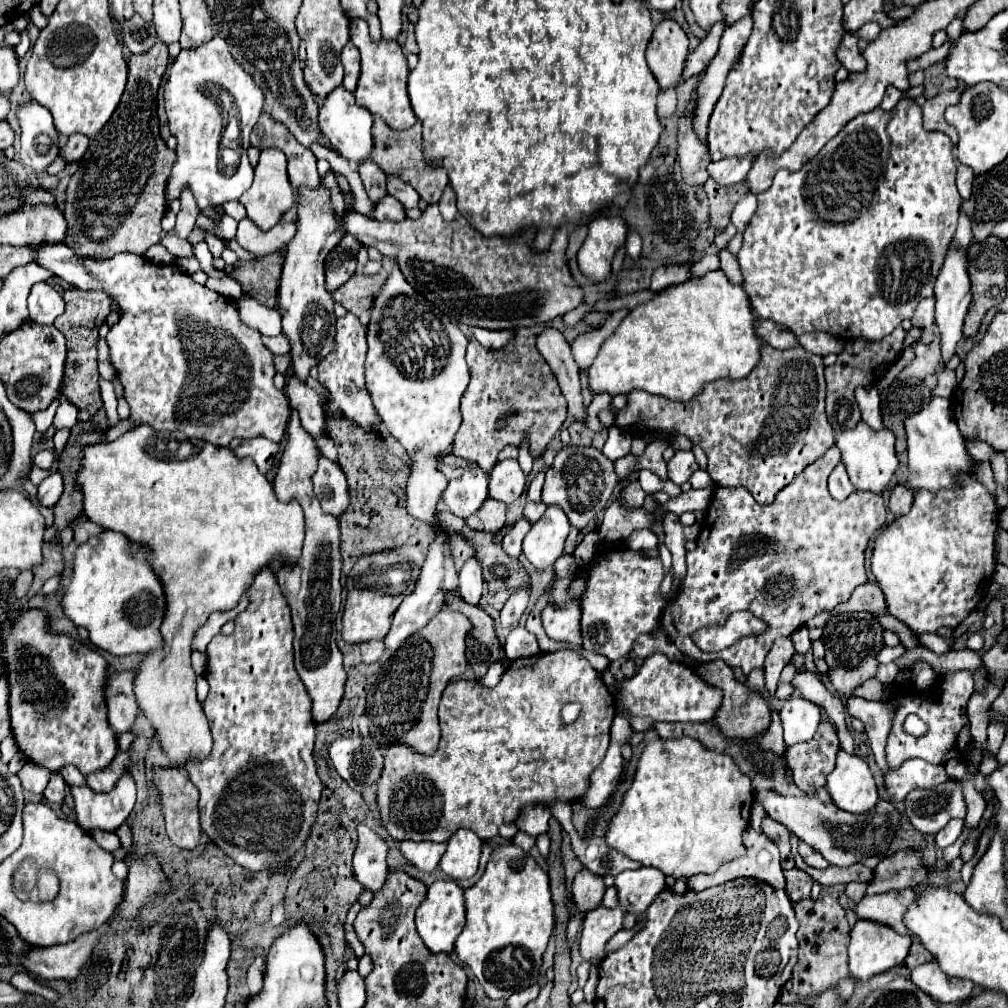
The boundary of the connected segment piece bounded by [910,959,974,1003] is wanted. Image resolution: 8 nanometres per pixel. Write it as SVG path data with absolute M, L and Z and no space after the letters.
M932 959L924 965L918 965L912 971L910 981L938 1003L966 1001L974 989L972 981L962 981L958 977L944 975L944 971L940 971L940 965L936 963L936 959Z

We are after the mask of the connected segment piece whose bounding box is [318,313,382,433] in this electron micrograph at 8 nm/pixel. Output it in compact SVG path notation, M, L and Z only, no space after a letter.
M348 313L346 317L340 317L336 321L336 351L318 365L320 371L318 381L332 395L332 401L328 403L328 413L334 419L348 419L356 423L362 431L378 433L382 423L364 387L364 357L366 357L366 327L360 323L356 315Z

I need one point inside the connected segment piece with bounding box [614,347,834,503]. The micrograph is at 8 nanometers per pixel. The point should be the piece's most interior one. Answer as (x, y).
(760, 432)

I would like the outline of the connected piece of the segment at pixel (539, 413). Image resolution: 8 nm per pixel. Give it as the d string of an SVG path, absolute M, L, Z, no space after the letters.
M540 325L534 327L520 327L516 331L515 343L509 344L499 350L484 349L480 343L471 335L468 337L466 361L470 367L470 382L461 398L462 427L454 439L454 455L464 457L468 461L476 461L486 473L492 471L492 467L498 461L498 453L506 445L520 445L522 437L530 435L530 453L534 459L542 455L546 445L552 441L552 437L560 431L560 427L566 421L566 399L554 381L554 375L544 361L544 357L538 353L534 339L540 333Z

